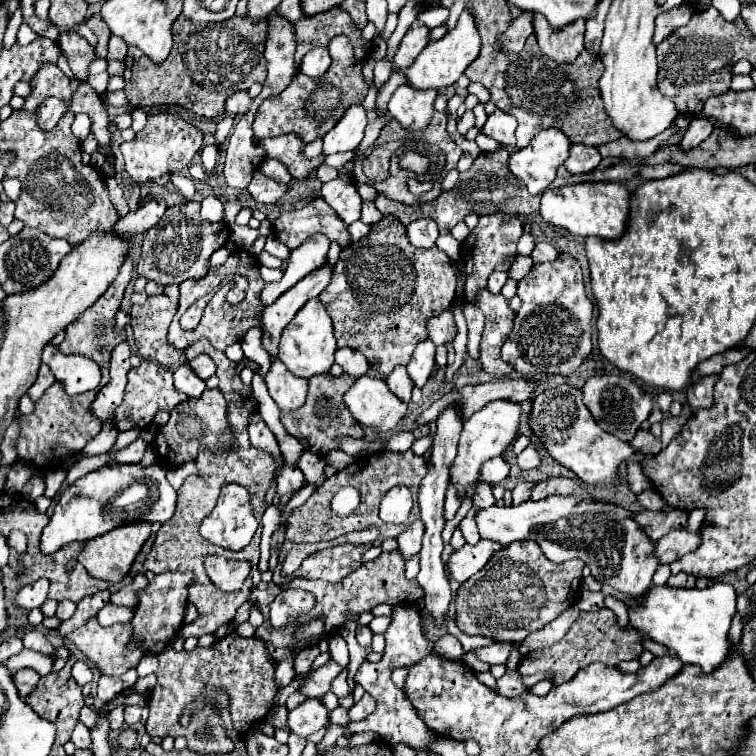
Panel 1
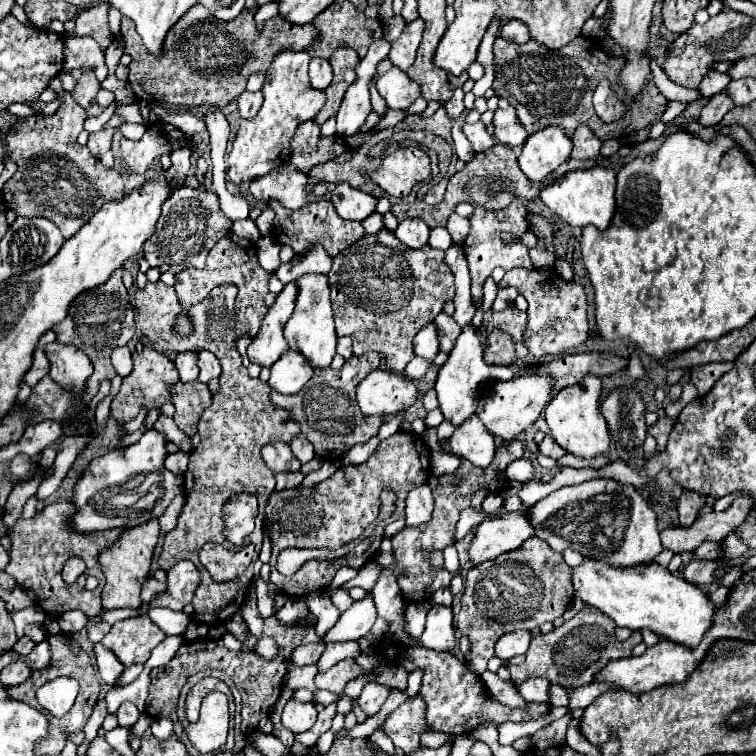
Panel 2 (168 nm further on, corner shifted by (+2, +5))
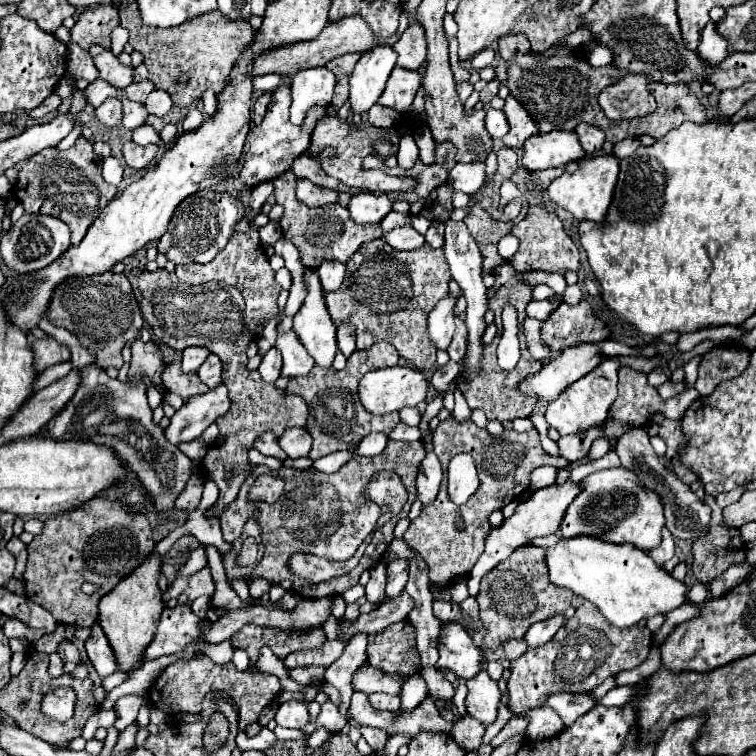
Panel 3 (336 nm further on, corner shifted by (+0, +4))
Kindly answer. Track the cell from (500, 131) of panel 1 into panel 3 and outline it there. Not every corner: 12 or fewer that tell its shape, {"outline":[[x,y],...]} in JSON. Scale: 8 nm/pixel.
{"outline":[[513,96],[505,100],[509,148],[523,148],[523,142],[539,134],[539,126]]}

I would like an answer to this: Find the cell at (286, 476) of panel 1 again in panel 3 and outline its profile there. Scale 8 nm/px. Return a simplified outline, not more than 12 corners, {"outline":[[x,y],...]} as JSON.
{"outline":[[273,434],[257,438],[255,450],[281,460],[287,454],[277,444]]}

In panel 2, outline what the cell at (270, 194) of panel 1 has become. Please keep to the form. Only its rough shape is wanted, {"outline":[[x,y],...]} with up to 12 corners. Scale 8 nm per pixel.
{"outline":[[291,163],[251,181],[259,201],[287,209],[307,203],[309,177]]}

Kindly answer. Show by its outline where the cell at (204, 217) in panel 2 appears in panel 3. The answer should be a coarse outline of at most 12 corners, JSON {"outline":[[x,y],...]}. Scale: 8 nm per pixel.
{"outline":[[215,190],[177,206],[157,250],[207,264],[243,210]]}

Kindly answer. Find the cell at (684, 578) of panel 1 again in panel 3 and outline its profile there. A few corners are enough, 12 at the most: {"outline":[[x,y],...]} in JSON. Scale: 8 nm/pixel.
{"outline":[[713,496],[707,540],[693,542],[693,574],[709,586],[745,560],[739,530],[723,522]]}

